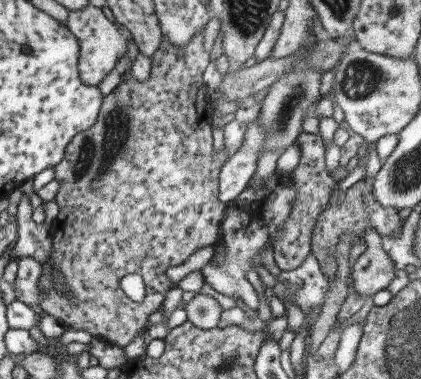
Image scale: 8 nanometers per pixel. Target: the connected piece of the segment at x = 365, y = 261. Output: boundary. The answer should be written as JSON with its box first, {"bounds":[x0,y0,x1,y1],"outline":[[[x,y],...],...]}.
{"bounds":[353,230,396,295],"outline":[[[365,230],[366,250],[357,257],[353,266],[353,287],[359,295],[375,295],[385,290],[395,278],[396,267],[381,244],[382,236],[373,230]]]}

